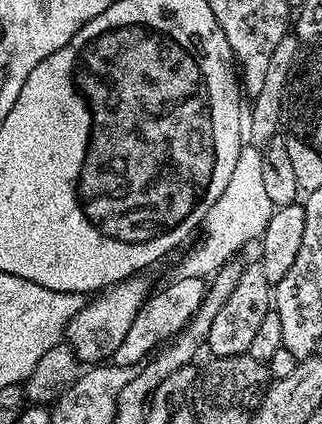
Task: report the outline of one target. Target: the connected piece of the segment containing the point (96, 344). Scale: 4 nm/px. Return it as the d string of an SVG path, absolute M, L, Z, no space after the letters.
M132 278L103 289L102 292L92 295L82 310L73 314L73 318L67 323L65 340L80 361L106 361L117 350L117 346L121 346L129 325L133 323L133 318L137 318L137 310L141 310L149 295L146 282L139 279L143 278Z

